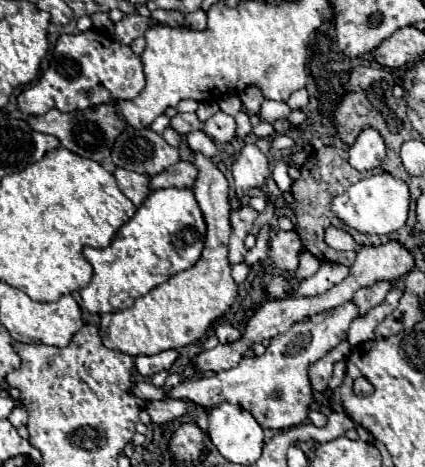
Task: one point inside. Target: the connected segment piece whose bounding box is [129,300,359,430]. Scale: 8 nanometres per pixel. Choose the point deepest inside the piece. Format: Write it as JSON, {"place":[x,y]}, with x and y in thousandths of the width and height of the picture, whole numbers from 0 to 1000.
{"place":[647,831]}

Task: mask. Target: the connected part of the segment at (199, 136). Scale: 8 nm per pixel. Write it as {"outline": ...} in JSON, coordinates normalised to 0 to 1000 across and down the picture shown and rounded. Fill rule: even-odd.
{"outline":[[[473,278],[440,287],[440,308],[445,308],[445,317],[468,321],[468,325],[478,325],[478,330],[492,334],[492,338],[501,338],[501,334],[511,330],[506,304],[501,304],[482,283],[473,283]]]}

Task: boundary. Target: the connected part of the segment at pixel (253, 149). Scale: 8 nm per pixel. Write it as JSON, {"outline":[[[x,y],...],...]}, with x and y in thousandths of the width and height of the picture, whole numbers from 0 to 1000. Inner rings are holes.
{"outline":[[[572,313],[562,338],[548,351],[548,381],[558,420],[576,420],[581,407],[624,398],[633,377],[633,343],[605,313]]]}

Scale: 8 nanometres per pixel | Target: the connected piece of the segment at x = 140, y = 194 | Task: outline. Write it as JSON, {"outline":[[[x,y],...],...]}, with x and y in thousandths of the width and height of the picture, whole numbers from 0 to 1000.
{"outline":[[[271,360],[266,368],[285,411],[318,437],[318,441],[332,441],[336,424],[351,415],[351,377],[341,373],[322,373],[322,368],[304,368],[294,360]]]}

